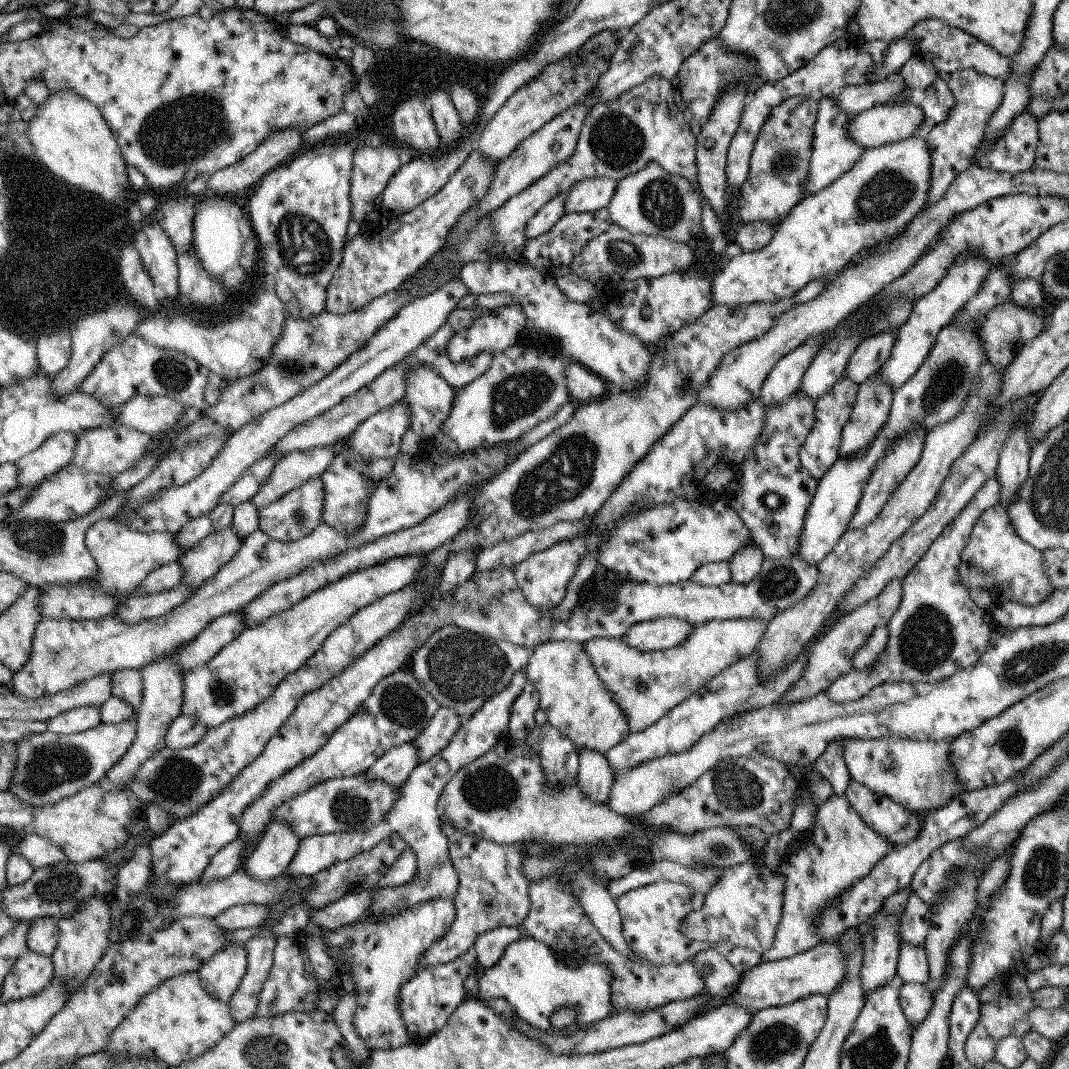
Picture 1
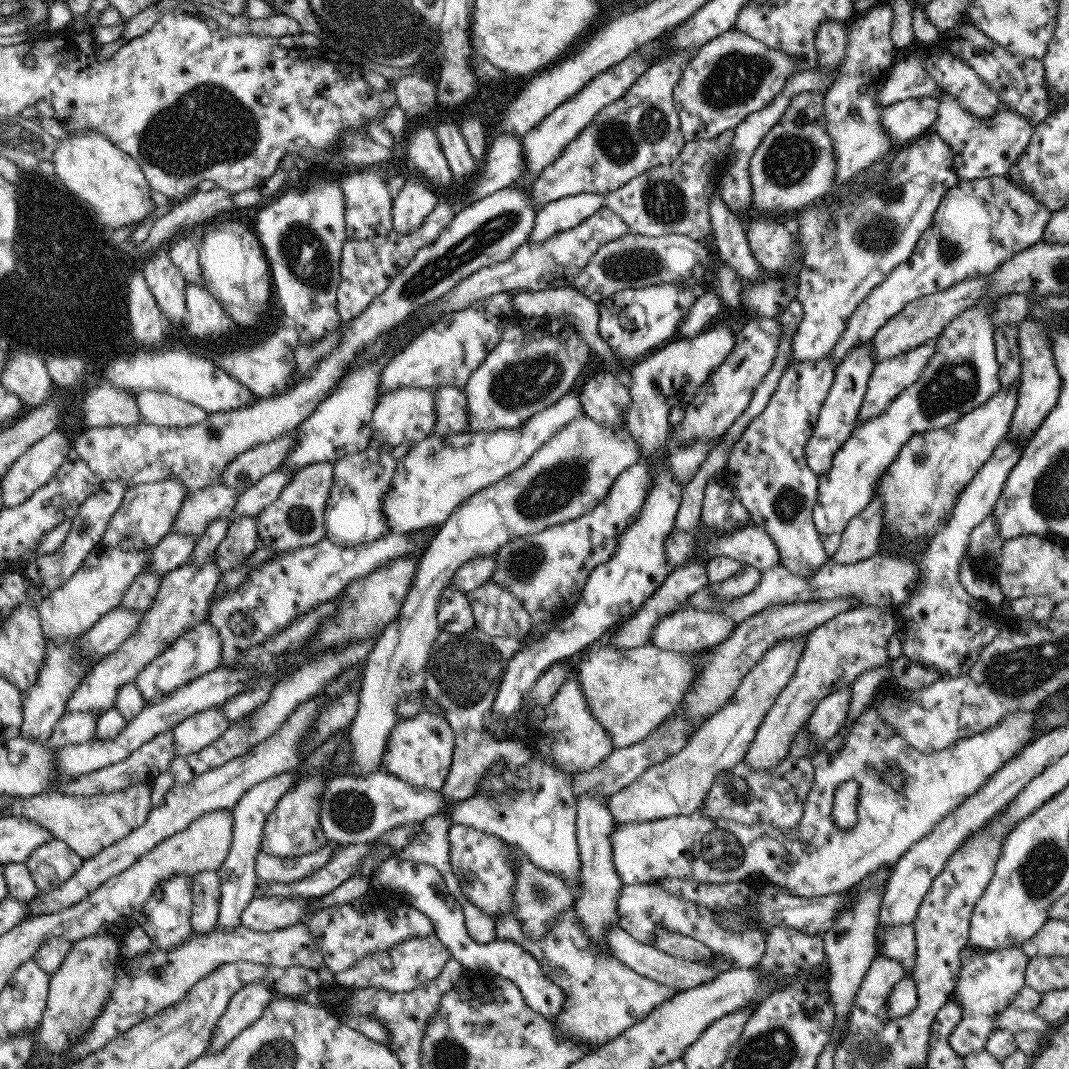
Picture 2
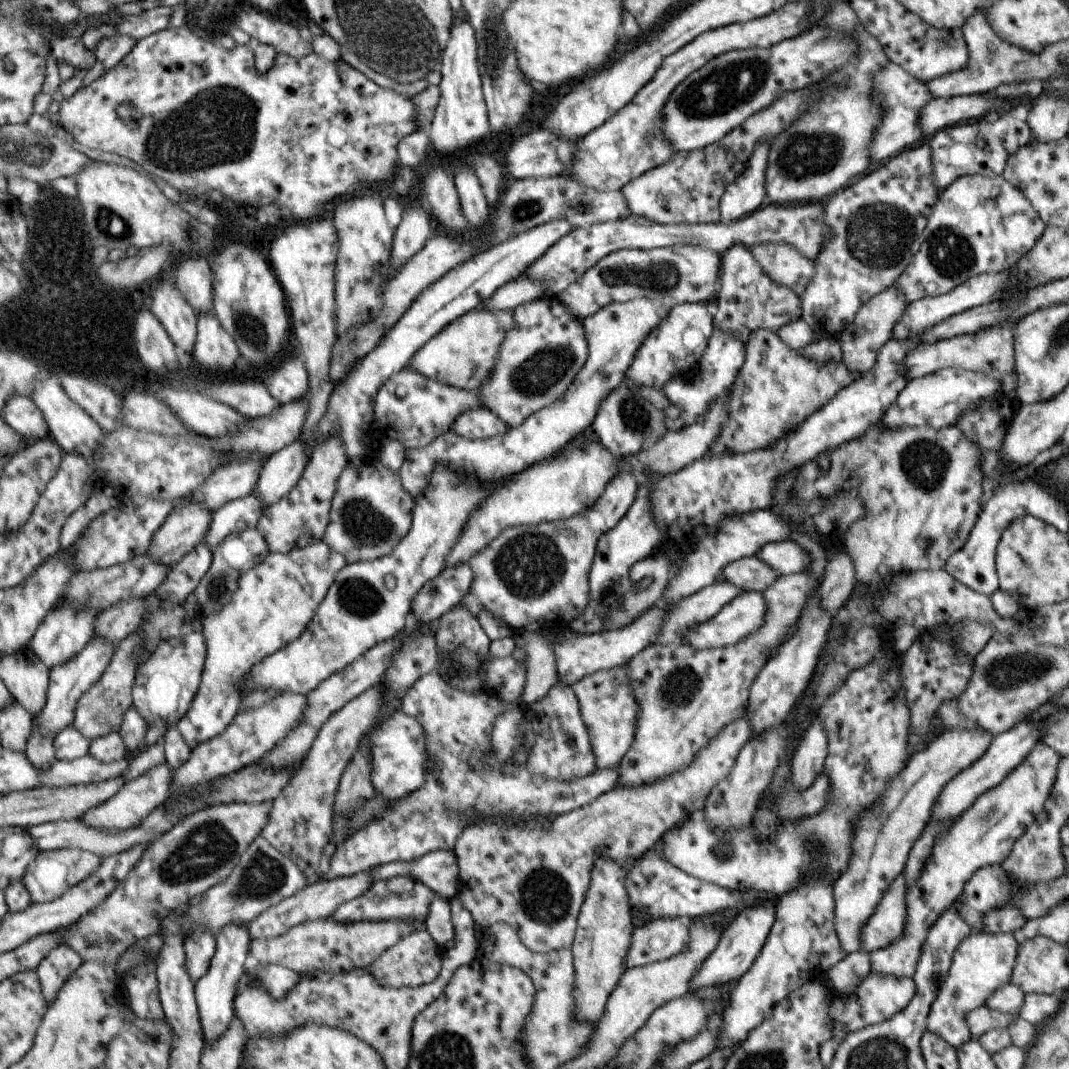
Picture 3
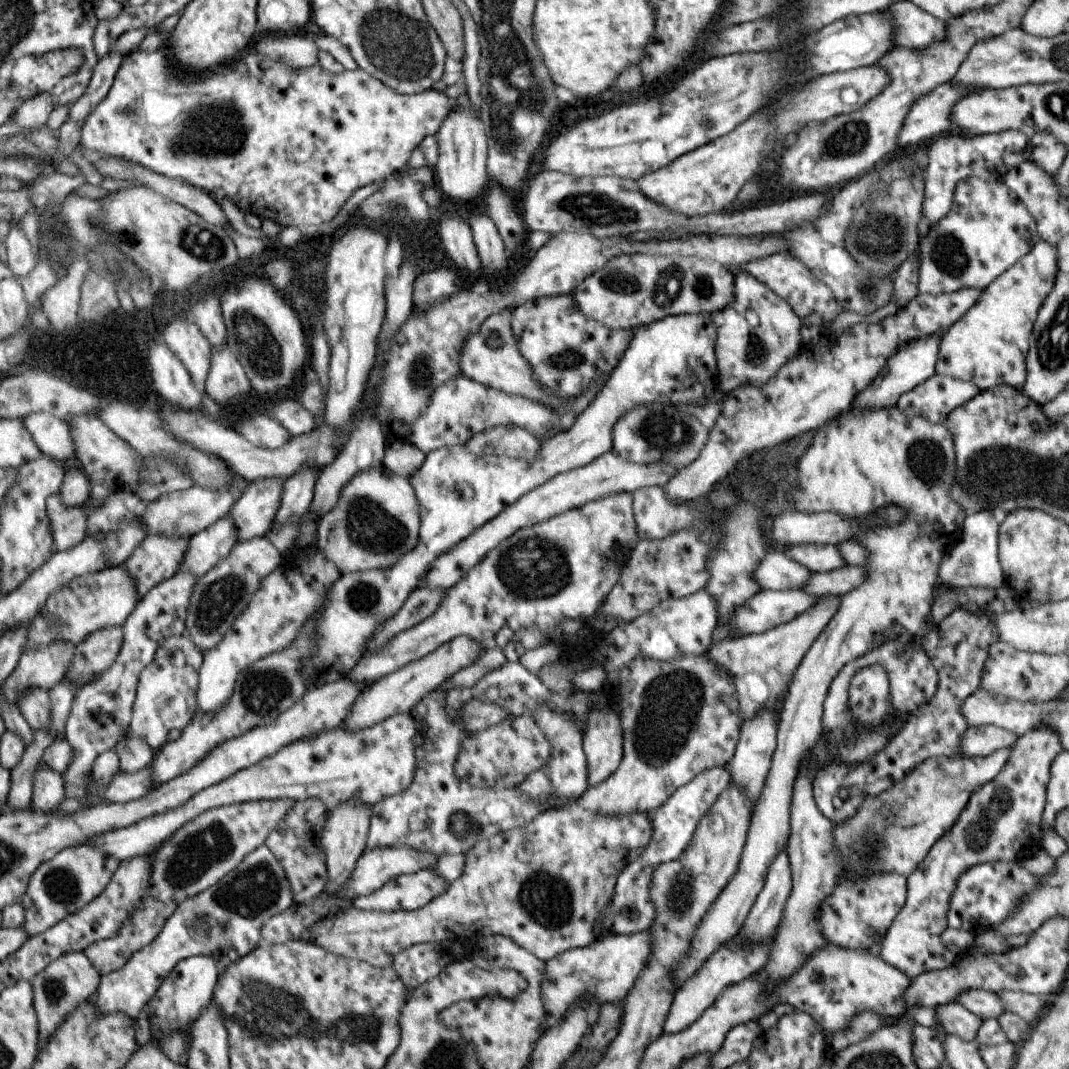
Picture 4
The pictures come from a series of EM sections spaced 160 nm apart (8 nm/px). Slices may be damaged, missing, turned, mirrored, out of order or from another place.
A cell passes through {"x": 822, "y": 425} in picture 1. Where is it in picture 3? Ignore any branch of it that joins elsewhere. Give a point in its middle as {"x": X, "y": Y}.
{"x": 859, "y": 342}

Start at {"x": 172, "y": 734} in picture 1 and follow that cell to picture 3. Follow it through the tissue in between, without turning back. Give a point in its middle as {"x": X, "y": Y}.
{"x": 275, "y": 601}

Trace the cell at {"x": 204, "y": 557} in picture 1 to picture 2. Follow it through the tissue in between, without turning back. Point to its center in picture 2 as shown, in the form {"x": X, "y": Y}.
{"x": 185, "y": 600}

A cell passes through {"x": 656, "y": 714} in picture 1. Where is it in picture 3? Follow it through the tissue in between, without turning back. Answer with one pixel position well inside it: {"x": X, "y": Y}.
{"x": 608, "y": 712}

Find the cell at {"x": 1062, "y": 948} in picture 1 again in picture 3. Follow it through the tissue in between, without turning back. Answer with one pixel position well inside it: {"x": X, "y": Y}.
{"x": 1065, "y": 920}

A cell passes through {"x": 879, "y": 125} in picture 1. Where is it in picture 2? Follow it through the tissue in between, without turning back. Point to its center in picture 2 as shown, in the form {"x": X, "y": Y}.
{"x": 903, "y": 122}

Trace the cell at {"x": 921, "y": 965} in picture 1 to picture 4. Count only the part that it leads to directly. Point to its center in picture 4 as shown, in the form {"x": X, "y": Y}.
{"x": 859, "y": 910}

